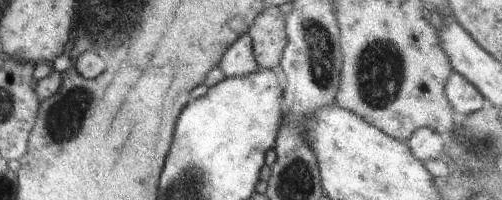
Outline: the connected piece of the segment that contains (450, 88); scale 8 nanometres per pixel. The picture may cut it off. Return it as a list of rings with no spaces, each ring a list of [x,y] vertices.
[[[457,71],[447,77],[444,93],[459,117],[477,112],[486,102],[477,88]]]

